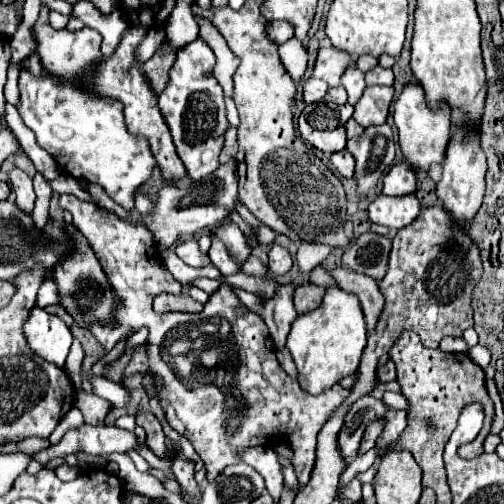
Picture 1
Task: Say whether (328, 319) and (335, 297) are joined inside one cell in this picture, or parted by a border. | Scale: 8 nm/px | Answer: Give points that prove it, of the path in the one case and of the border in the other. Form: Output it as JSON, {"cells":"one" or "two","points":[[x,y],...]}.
{"cells":"one","points":[[328,308]]}

